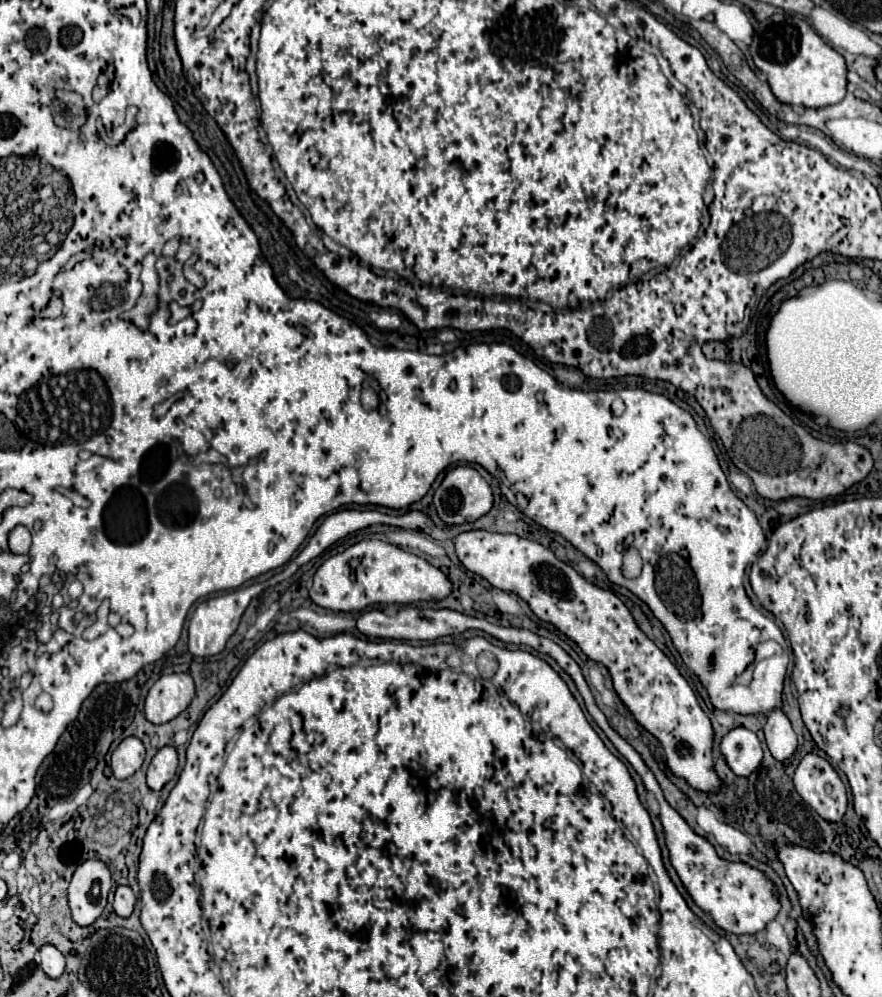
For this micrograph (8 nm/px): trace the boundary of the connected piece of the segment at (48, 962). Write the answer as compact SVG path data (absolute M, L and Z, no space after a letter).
M46 944L46 946L40 948L38 954L40 954L40 966L46 972L46 976L56 980L56 978L60 978L64 974L66 960L64 960L64 954L58 948Z

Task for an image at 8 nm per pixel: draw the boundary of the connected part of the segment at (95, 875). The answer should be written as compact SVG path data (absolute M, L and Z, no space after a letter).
M100 860L80 864L68 886L68 904L72 920L78 926L92 926L104 912L112 888L110 870Z

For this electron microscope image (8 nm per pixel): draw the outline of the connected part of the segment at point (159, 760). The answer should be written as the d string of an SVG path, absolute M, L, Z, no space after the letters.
M164 746L158 750L158 754L152 758L150 768L148 768L148 788L160 792L164 784L168 784L178 768L178 756L176 750L170 746Z

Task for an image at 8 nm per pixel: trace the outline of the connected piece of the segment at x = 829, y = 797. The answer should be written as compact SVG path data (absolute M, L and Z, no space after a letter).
M806 754L800 760L794 772L794 788L824 820L838 822L844 816L848 804L844 782L830 762L818 754Z

